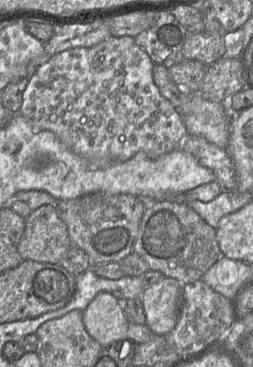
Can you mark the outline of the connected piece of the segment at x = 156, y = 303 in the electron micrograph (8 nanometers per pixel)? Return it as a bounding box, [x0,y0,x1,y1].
[140,277,183,335]

